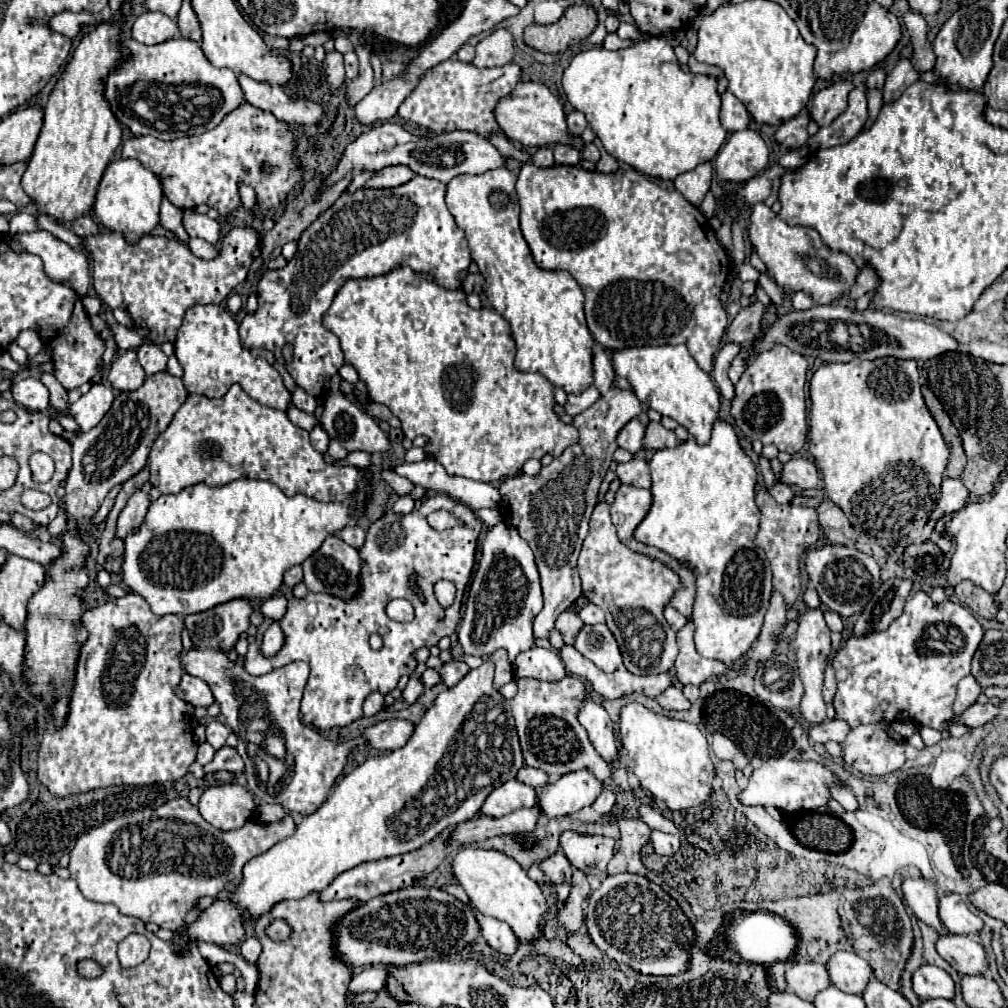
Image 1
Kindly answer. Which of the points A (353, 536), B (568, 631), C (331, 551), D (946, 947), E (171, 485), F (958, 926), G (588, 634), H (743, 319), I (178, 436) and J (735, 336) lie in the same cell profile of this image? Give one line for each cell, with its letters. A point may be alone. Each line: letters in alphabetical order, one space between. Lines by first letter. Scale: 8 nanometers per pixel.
A
B
C
D
E I
F
G
H J

